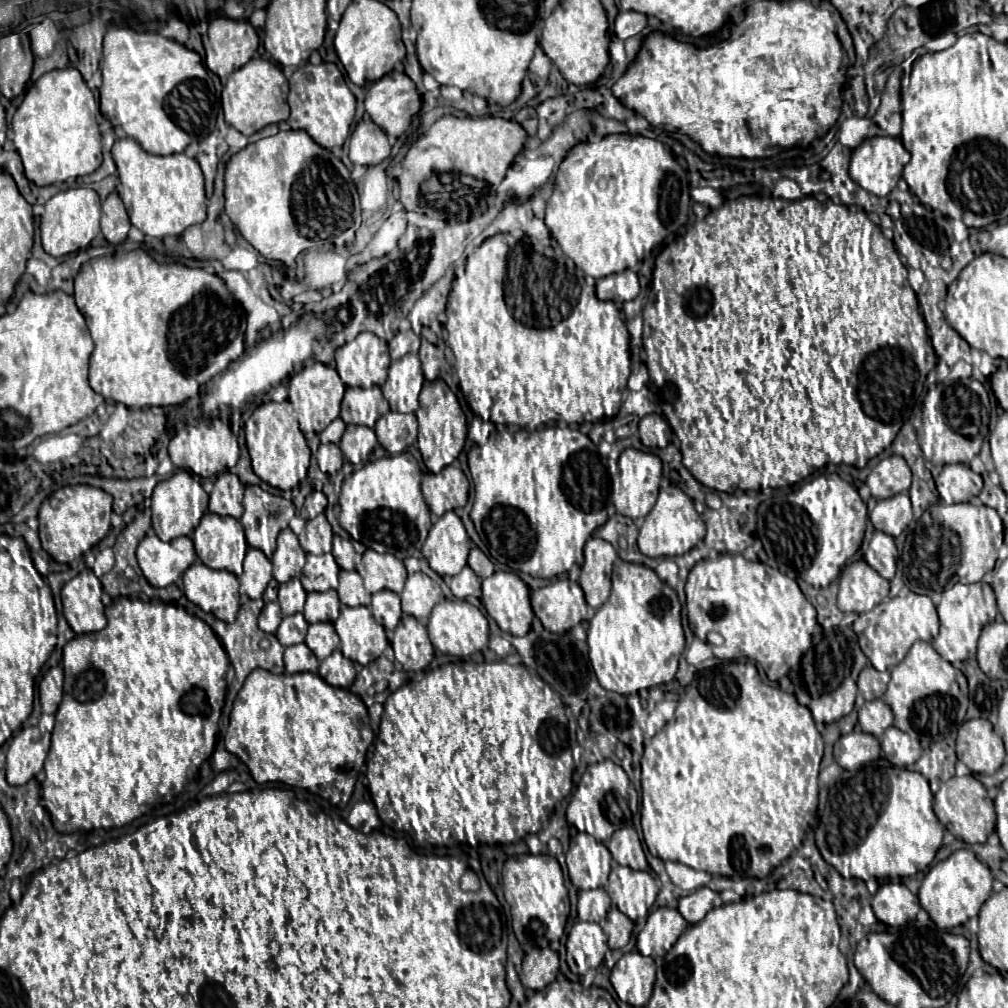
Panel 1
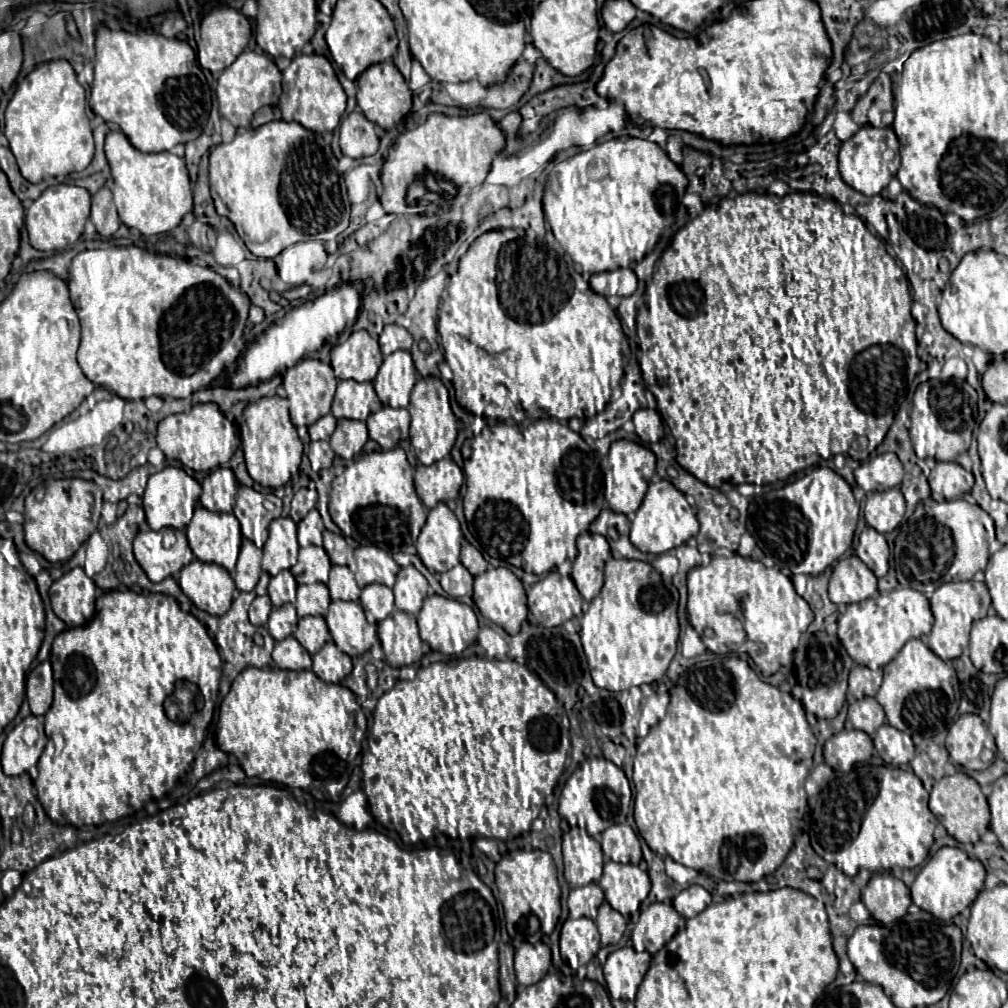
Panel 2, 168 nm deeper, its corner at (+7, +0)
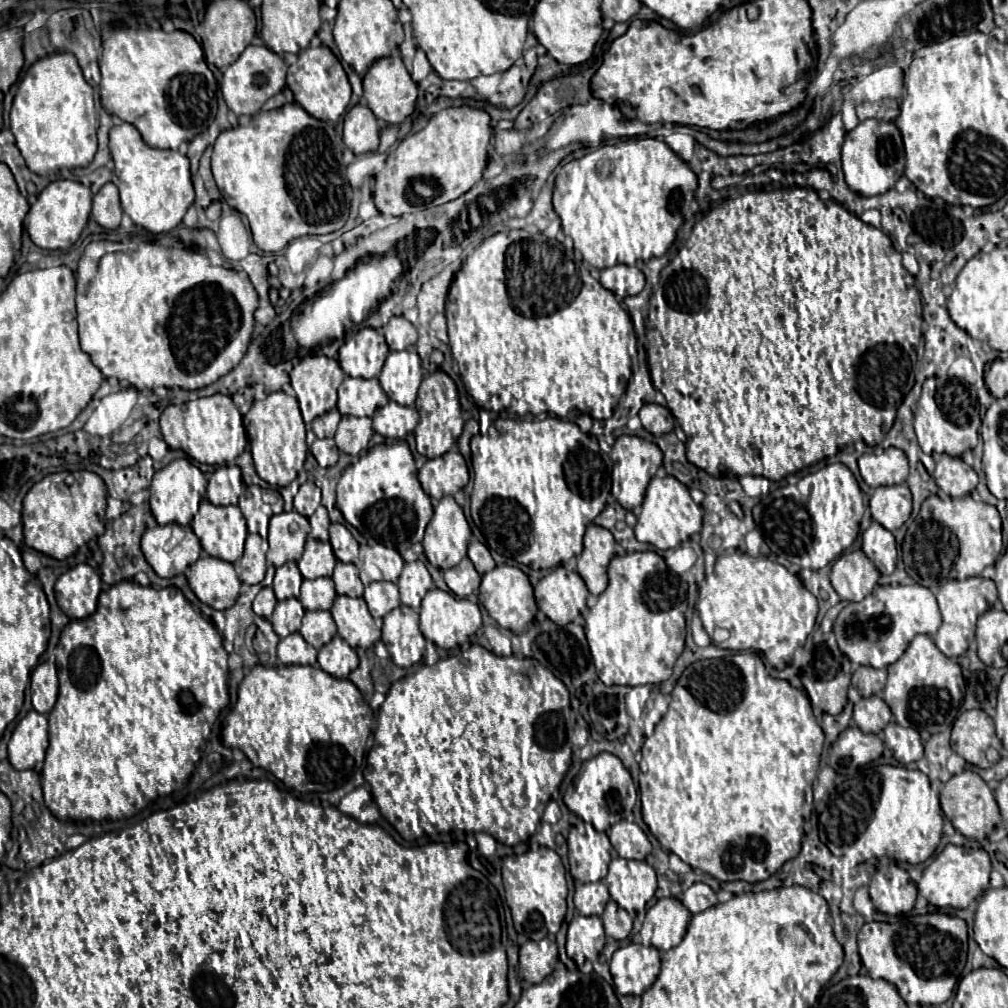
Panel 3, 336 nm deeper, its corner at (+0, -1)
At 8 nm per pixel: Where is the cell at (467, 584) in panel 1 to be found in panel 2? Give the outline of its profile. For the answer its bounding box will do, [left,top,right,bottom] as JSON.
[440,564,474,598]

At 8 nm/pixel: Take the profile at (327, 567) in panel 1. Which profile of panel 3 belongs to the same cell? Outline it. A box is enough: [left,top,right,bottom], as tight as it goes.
[299,539,335,579]

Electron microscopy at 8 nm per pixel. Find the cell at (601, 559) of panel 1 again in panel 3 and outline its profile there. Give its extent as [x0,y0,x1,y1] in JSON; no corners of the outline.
[577,525,615,595]

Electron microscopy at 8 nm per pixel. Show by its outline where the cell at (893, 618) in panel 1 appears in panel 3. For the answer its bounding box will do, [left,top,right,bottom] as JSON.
[833,585,942,669]

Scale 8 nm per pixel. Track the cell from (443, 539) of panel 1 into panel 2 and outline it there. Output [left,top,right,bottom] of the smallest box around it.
[416,504,462,572]

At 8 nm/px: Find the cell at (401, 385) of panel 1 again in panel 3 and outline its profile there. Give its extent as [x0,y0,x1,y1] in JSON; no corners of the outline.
[379,349,423,405]

